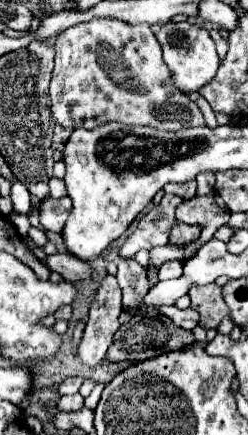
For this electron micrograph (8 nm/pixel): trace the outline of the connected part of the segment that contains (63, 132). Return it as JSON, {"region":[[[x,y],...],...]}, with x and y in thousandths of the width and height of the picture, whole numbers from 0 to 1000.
{"region":[[[246,287],[222,292],[214,333],[206,333],[206,338],[214,338],[214,366],[222,366],[222,370],[246,370],[246,366],[254,366],[254,338],[262,338],[278,310],[286,310],[278,297],[262,297],[262,292],[246,292]]]}

